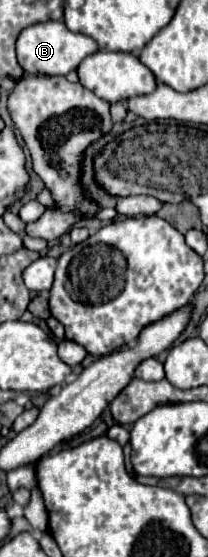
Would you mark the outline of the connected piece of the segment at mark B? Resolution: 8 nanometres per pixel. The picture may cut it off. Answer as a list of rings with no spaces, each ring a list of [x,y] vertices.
[[[45,21],[25,27],[17,37],[17,61],[27,73],[43,73],[43,75],[67,75],[73,71],[87,55],[95,53],[97,43],[83,35],[73,33],[65,27],[63,21]]]

